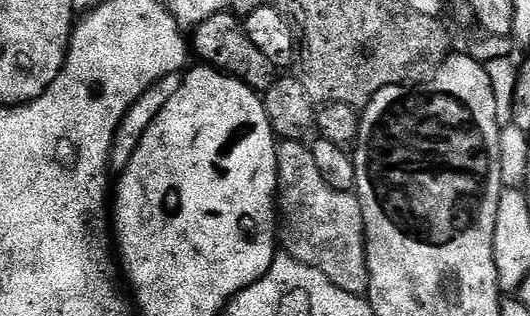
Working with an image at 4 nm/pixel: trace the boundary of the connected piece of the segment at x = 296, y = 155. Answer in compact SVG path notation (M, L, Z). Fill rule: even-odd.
M280 141L277 146L277 242L285 249L286 257L321 272L337 288L350 294L366 295L370 286L367 271L367 227L363 225L363 213L354 193L339 191L325 182L310 149L301 142Z

